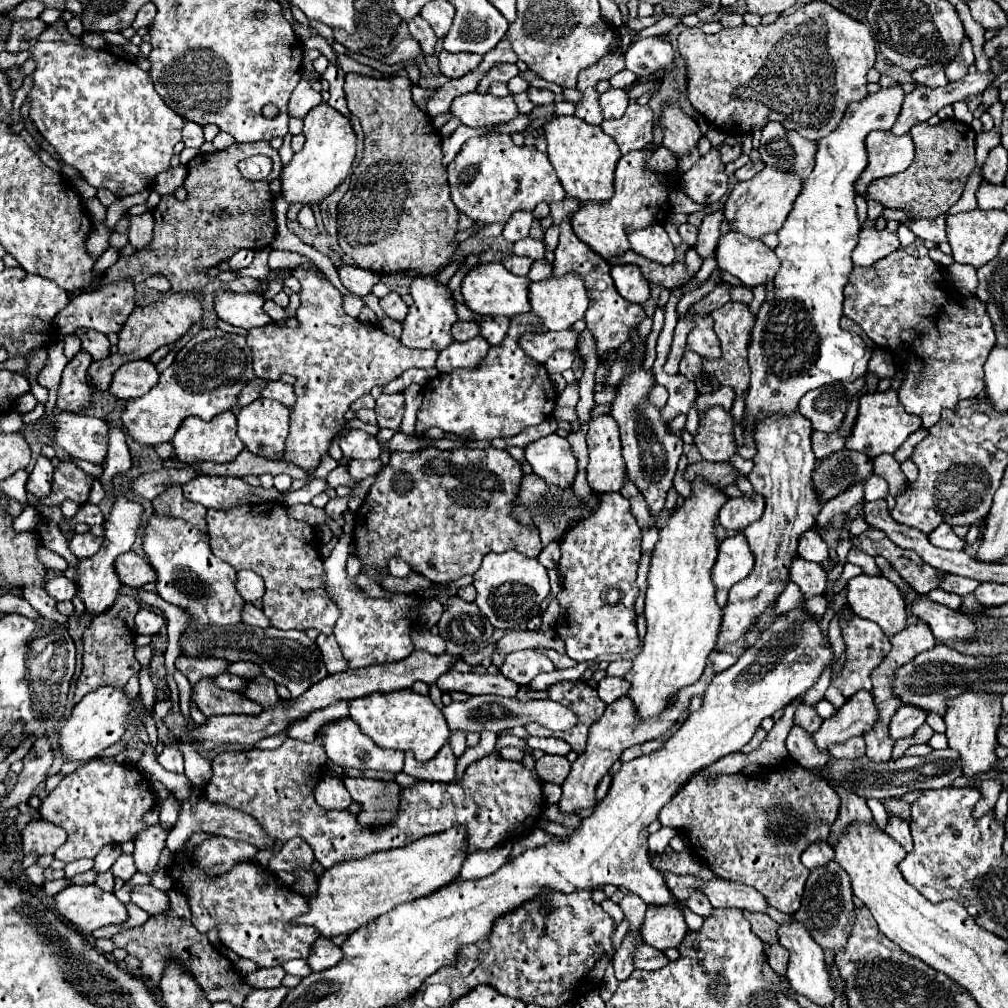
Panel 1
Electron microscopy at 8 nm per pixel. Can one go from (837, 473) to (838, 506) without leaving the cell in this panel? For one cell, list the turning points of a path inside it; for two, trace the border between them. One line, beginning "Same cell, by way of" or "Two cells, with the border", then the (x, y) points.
Two cells, with the border (822, 504), (838, 497), (841, 493), (847, 491), (849, 487), (853, 487), (853, 485), (864, 484)

